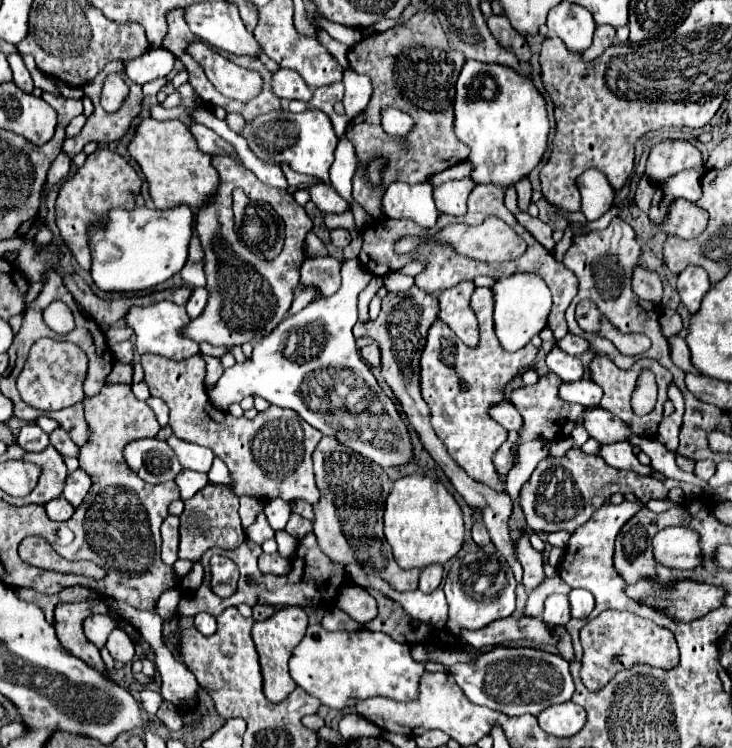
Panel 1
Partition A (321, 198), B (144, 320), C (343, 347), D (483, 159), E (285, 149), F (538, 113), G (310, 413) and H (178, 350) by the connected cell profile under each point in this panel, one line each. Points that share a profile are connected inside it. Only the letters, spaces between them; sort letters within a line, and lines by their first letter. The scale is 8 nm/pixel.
A
B H
C G
D F
E

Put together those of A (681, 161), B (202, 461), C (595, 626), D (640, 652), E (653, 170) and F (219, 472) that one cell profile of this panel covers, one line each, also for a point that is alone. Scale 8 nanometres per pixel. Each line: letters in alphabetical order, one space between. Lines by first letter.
A E
B
C D
F

